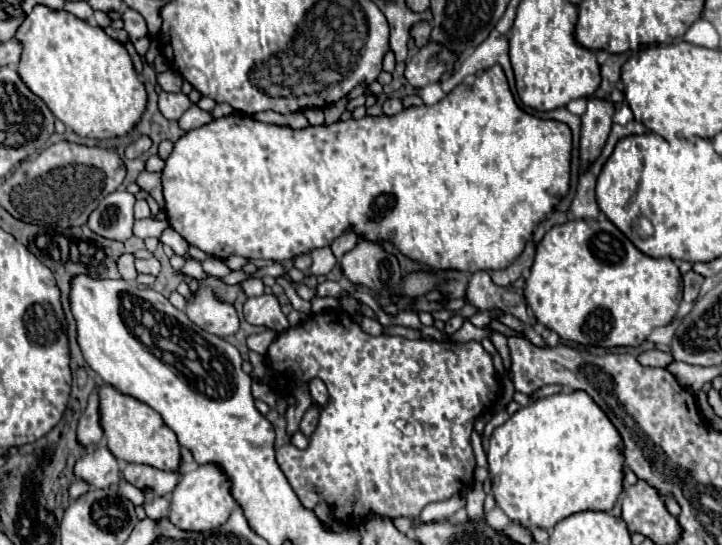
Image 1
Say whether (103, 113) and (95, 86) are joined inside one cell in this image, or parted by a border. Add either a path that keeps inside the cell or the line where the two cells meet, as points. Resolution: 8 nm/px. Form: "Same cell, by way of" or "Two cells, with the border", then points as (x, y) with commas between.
Same cell, by way of (109, 99)

